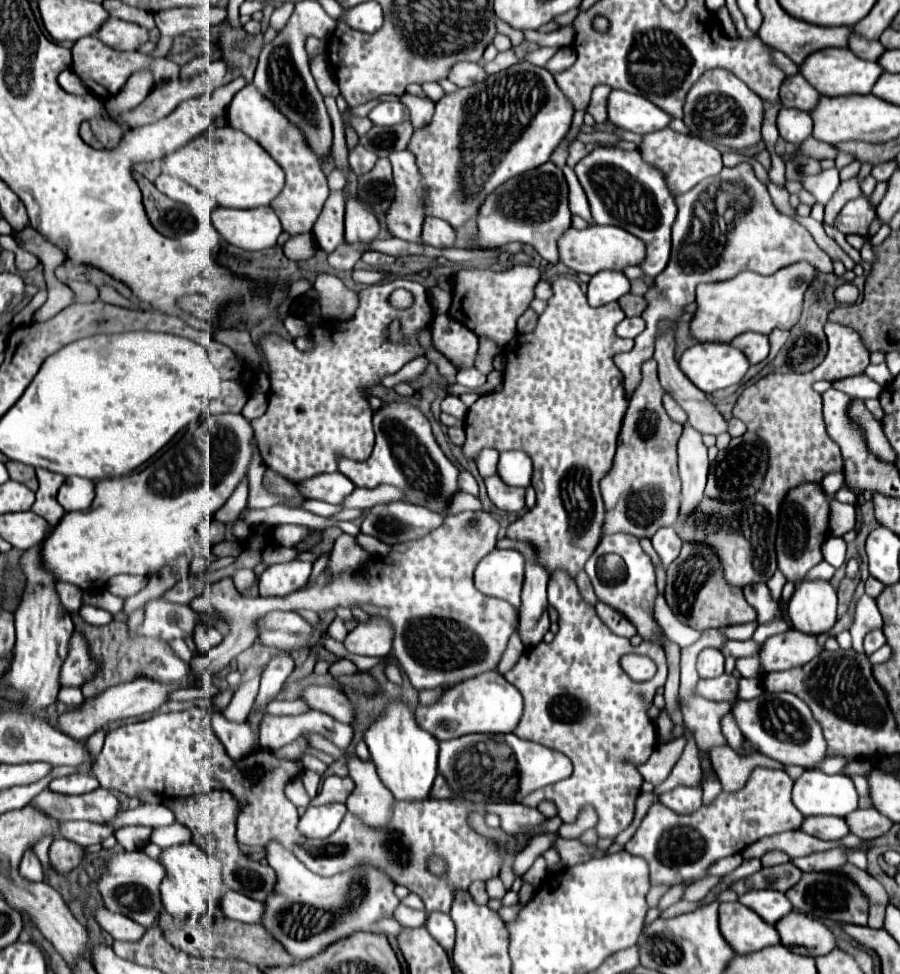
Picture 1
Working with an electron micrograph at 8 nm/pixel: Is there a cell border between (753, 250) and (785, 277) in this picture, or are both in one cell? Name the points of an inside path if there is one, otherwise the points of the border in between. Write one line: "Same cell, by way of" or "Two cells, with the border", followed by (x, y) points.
Two cells, with the border (710, 283), (734, 278), (740, 272), (745, 271), (771, 276), (780, 268), (791, 266), (798, 262), (808, 262), (817, 271)

